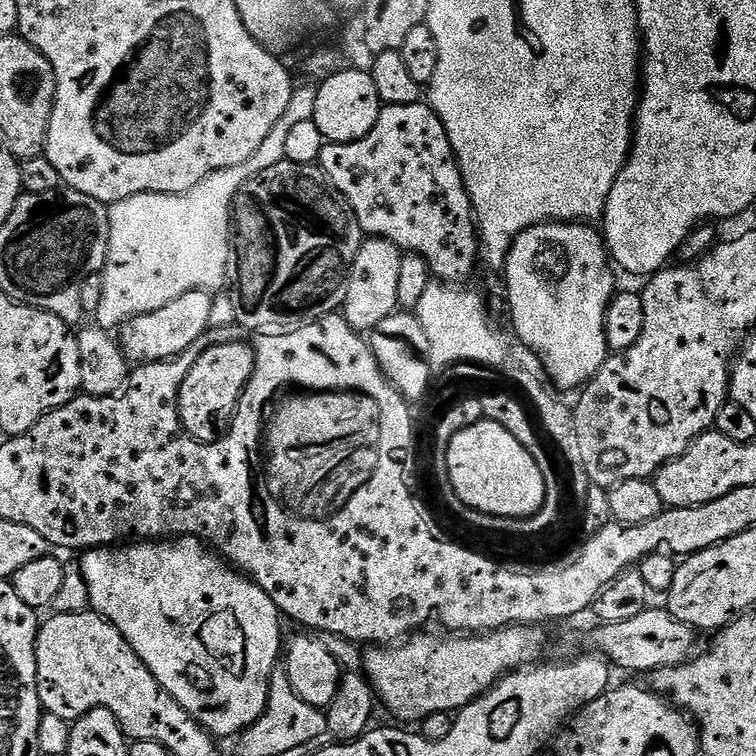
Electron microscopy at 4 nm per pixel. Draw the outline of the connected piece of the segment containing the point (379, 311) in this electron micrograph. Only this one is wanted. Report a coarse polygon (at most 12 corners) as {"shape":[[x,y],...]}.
{"shape":[[365,239],[342,315],[361,334],[398,308],[402,253]]}

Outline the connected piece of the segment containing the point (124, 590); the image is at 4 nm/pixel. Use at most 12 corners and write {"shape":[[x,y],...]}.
{"shape":[[192,536],[89,548],[91,611],[216,738],[266,710],[270,594]]}

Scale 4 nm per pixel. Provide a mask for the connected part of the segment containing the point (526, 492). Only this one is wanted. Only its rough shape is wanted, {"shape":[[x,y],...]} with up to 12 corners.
{"shape":[[498,422],[455,432],[450,482],[488,516],[534,516],[538,462]]}

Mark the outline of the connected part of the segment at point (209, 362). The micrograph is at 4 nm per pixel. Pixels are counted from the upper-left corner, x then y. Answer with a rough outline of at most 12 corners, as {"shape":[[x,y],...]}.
{"shape":[[217,342],[190,366],[176,405],[200,444],[228,433],[252,380],[251,343]]}

